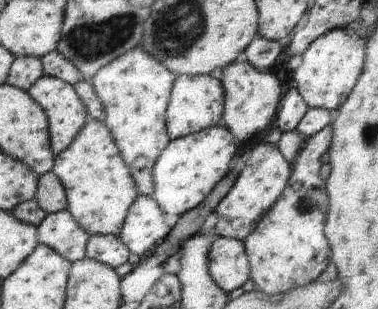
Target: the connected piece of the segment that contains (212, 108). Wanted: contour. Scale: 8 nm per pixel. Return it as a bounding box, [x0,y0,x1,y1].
[167,75,226,139]

